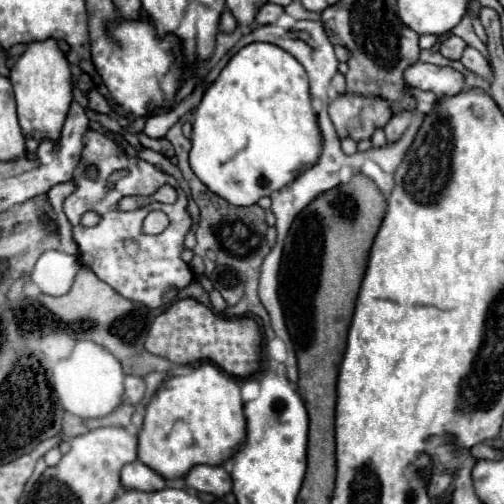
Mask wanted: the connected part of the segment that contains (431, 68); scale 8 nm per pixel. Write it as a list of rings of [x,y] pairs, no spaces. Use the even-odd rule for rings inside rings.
[[[417,61],[415,65],[407,67],[403,79],[409,87],[417,87],[423,91],[433,91],[439,95],[455,95],[463,85],[463,75],[451,67],[437,67],[431,63]]]

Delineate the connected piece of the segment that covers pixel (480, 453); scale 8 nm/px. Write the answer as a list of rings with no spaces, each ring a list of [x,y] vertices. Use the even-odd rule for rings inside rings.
[[[479,444],[470,449],[475,459],[492,459],[499,460],[503,456],[503,451],[486,444]]]

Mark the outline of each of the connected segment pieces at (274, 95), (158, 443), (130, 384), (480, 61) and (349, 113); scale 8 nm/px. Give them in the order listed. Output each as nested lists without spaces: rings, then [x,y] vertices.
[[[271,43],[245,45],[231,57],[217,81],[205,91],[201,105],[193,113],[191,143],[191,169],[215,195],[227,199],[231,205],[255,205],[261,197],[291,183],[303,169],[311,167],[321,153],[321,131],[311,109],[309,83],[303,65]]]
[[[213,363],[165,379],[147,405],[139,433],[139,461],[165,479],[181,479],[195,465],[223,465],[247,439],[239,381]]]
[[[135,375],[125,377],[125,393],[123,393],[123,403],[125,405],[135,405],[143,399],[145,395],[145,381]]]
[[[467,47],[465,51],[463,51],[463,57],[461,57],[461,63],[465,65],[465,69],[469,69],[469,71],[473,71],[473,73],[477,73],[479,77],[483,77],[485,81],[493,81],[493,69],[491,69],[491,65],[489,65],[489,61],[477,51],[477,49],[473,49],[473,47]]]
[[[337,95],[329,103],[331,121],[339,137],[353,137],[355,141],[373,135],[375,127],[383,127],[393,113],[393,103],[381,95]]]

